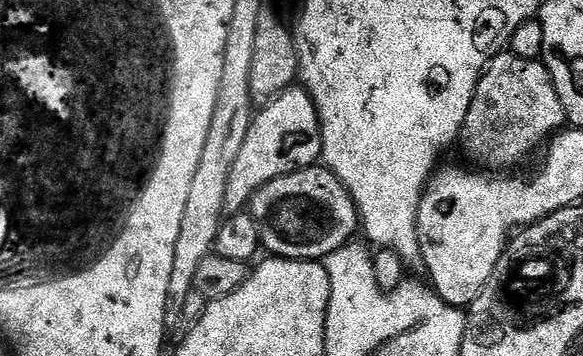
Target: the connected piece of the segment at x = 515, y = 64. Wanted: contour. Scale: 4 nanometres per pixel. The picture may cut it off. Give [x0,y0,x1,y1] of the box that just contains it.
[461,50,566,170]

